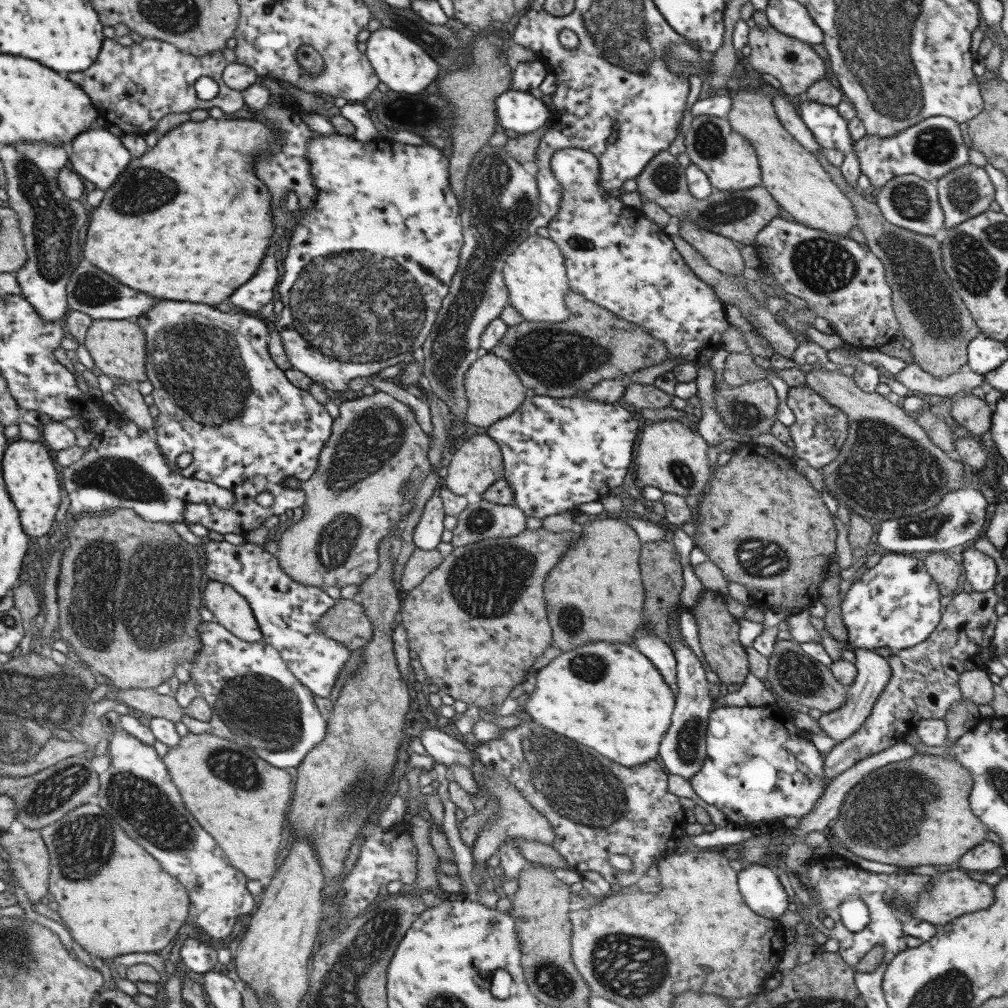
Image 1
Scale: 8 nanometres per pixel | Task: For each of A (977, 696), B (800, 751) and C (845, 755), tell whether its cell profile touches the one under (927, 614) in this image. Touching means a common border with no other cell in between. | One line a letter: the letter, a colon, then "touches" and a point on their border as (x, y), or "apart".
A: apart
B: apart
C: touches (923, 639)

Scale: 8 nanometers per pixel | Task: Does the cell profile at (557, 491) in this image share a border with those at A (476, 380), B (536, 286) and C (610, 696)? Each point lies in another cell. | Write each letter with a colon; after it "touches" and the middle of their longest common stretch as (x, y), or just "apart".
A: touches (506, 415)
B: apart
C: apart

